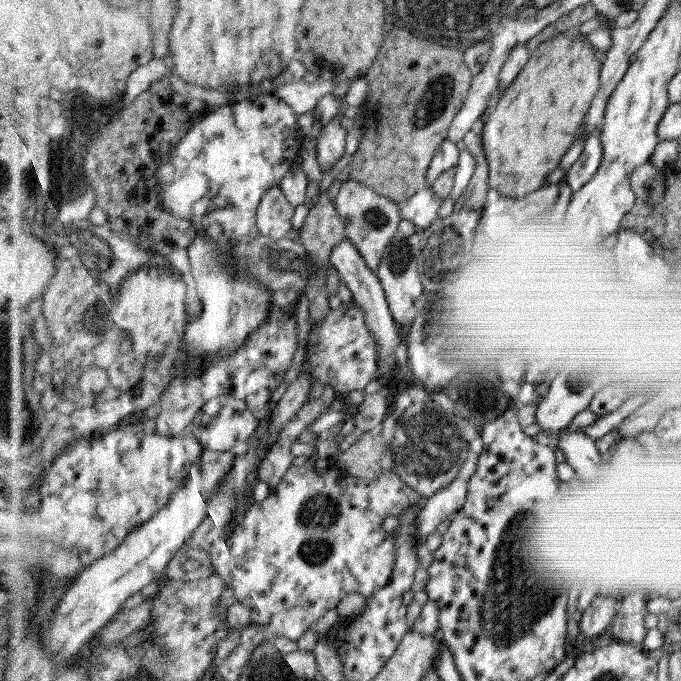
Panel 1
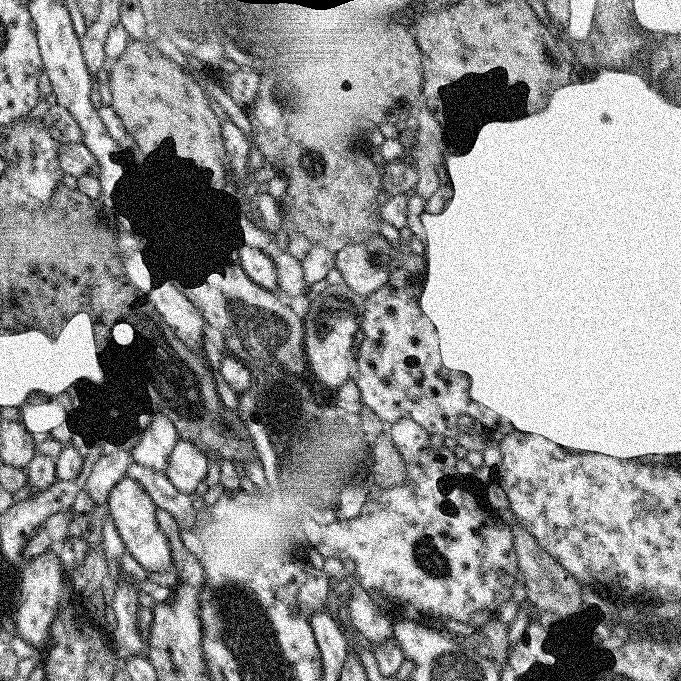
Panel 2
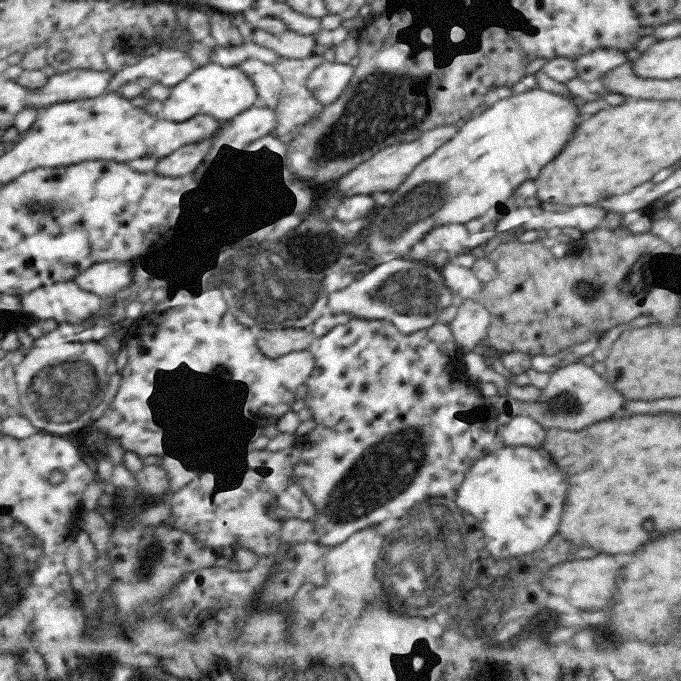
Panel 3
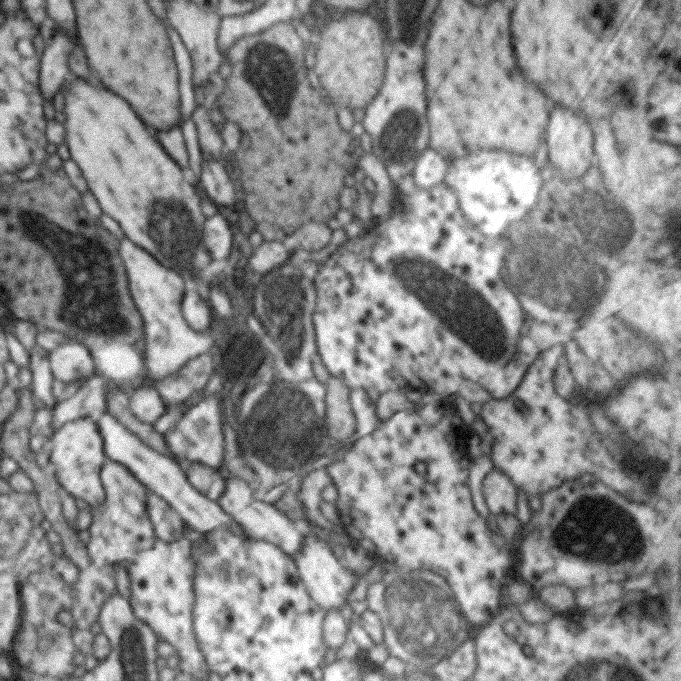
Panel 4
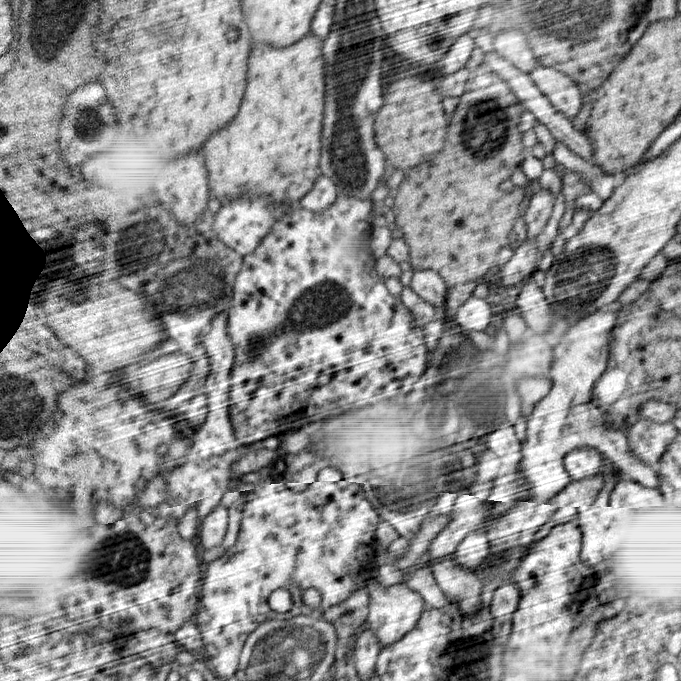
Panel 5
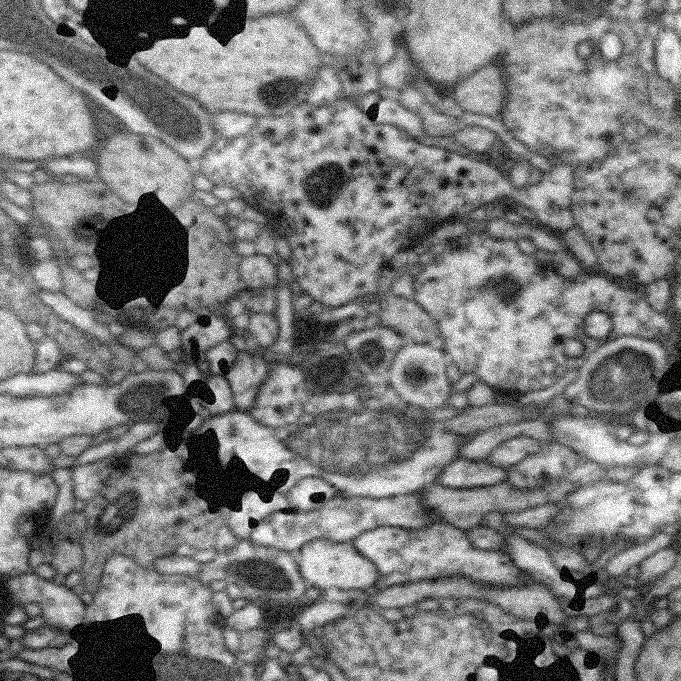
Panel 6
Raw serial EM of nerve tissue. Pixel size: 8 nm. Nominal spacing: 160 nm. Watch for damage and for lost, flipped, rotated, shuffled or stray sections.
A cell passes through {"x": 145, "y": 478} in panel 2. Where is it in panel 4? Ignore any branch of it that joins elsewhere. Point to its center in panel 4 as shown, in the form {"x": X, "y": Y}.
{"x": 168, "y": 525}

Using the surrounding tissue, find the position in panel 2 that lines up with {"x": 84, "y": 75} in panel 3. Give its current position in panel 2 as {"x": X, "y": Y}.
{"x": 133, "y": 644}

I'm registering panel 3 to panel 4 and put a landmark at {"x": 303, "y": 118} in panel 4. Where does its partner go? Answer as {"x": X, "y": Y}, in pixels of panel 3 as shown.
{"x": 584, "y": 320}

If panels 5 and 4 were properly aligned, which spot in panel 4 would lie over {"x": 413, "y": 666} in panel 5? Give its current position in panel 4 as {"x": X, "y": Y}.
{"x": 296, "y": 601}

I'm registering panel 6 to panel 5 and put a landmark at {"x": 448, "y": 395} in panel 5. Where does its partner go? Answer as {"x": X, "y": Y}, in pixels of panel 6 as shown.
{"x": 332, "y": 349}

